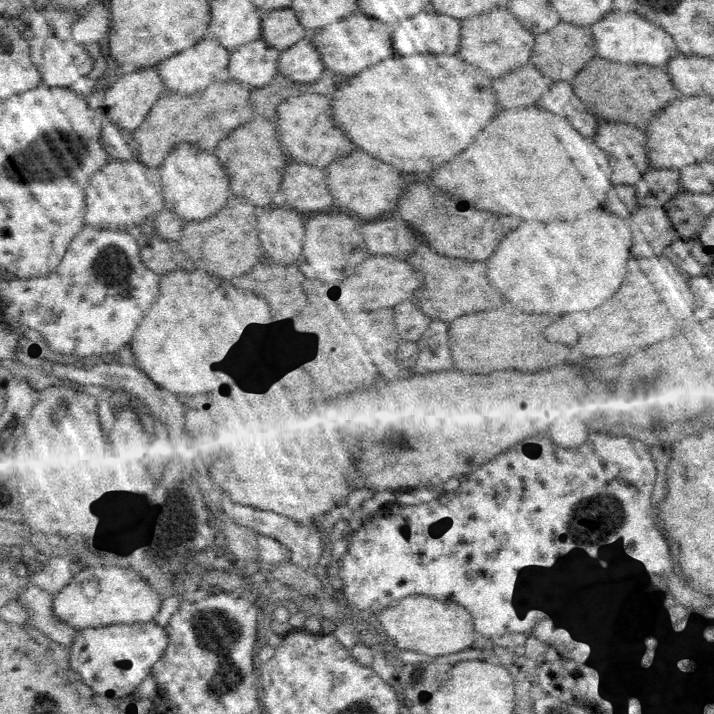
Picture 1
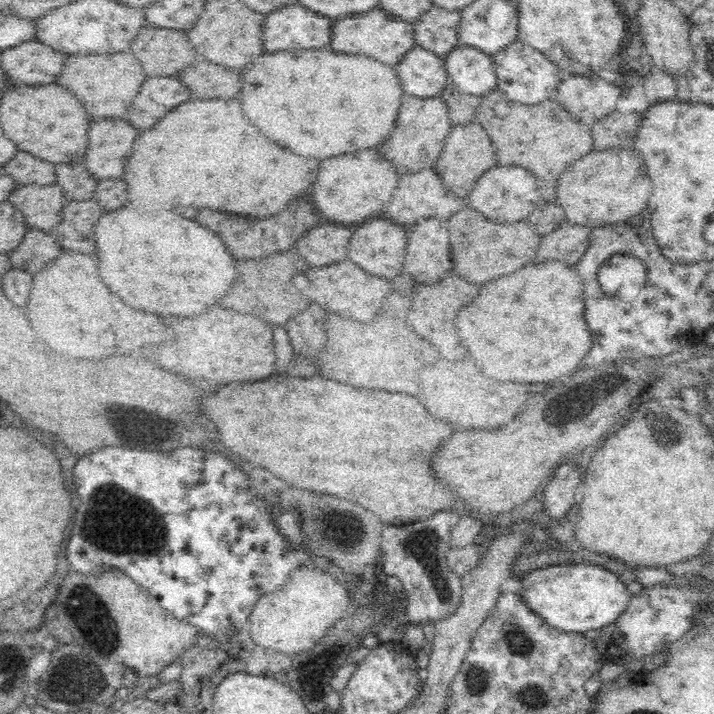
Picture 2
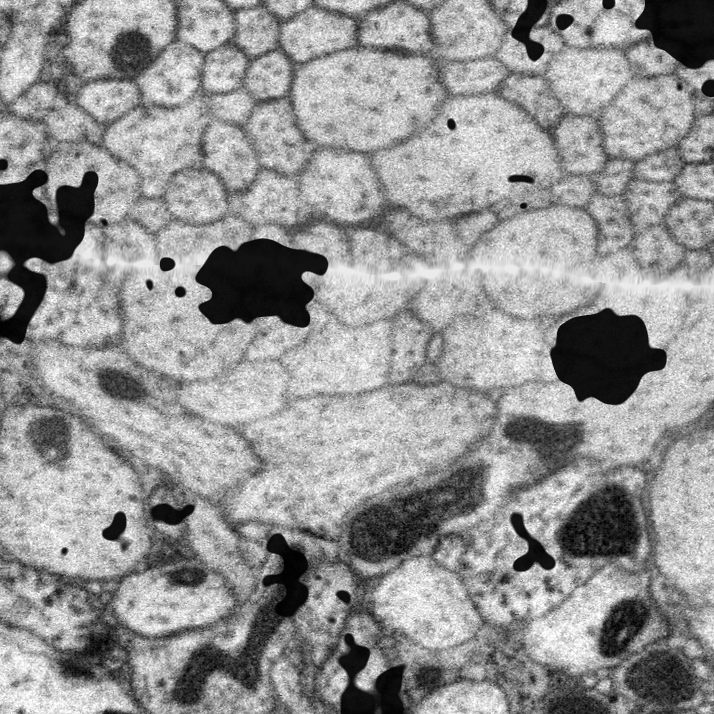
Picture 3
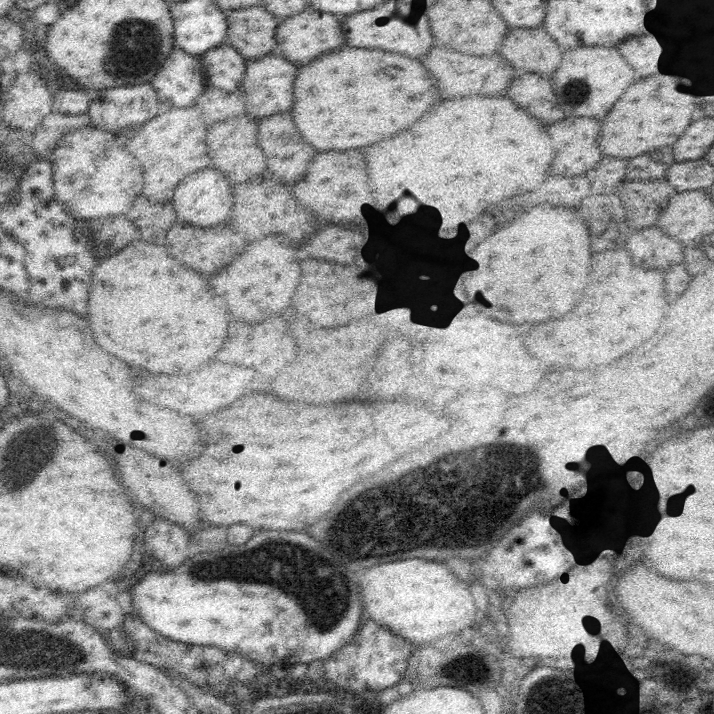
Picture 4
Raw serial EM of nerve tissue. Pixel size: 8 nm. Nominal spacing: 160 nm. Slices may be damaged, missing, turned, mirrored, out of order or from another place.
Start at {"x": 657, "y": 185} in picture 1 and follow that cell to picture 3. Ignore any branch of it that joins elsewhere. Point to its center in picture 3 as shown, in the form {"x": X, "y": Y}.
{"x": 613, "y": 180}

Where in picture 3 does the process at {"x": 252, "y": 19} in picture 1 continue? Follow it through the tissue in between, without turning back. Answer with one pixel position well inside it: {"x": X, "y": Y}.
{"x": 206, "y": 23}

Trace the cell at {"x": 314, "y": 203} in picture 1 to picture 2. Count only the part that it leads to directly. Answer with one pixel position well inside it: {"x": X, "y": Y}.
{"x": 419, "y": 196}

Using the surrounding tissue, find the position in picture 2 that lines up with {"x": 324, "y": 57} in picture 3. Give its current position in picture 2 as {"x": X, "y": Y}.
{"x": 379, "y": 58}

